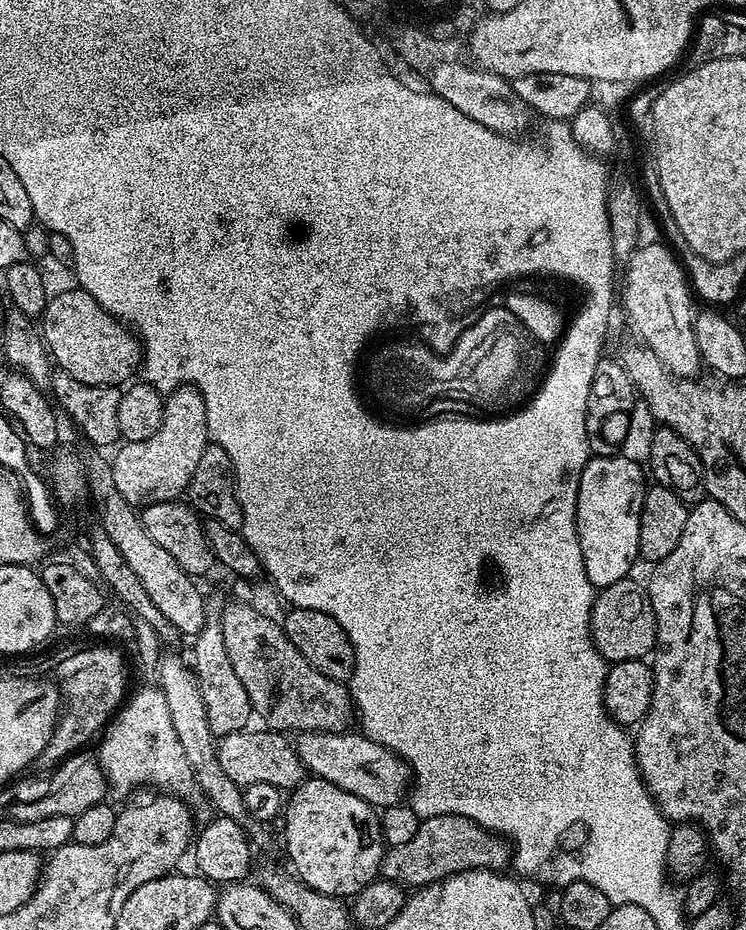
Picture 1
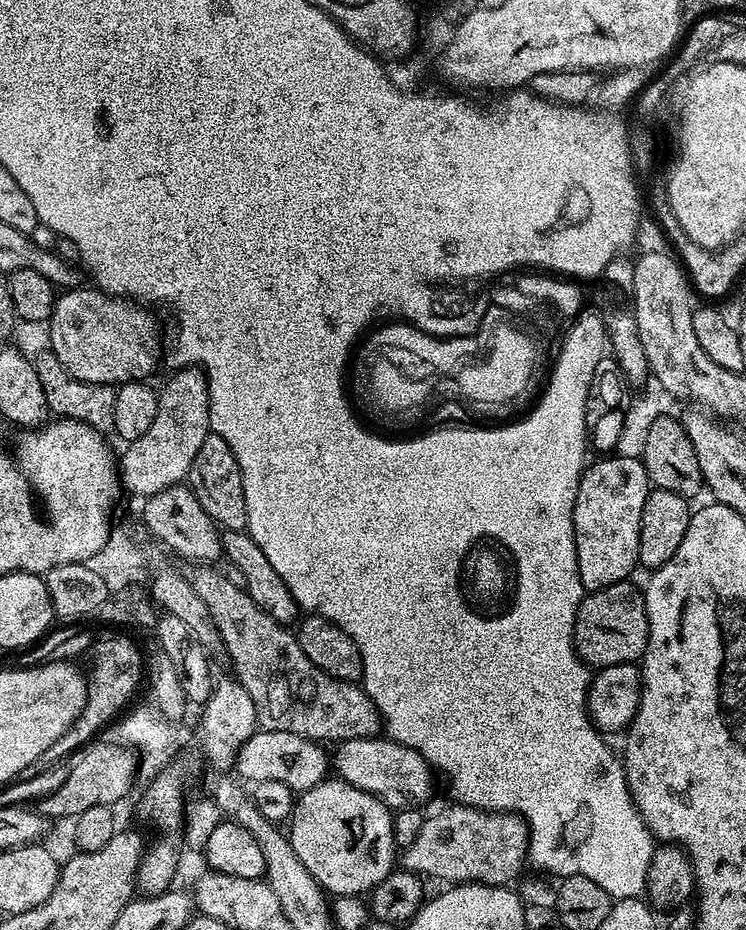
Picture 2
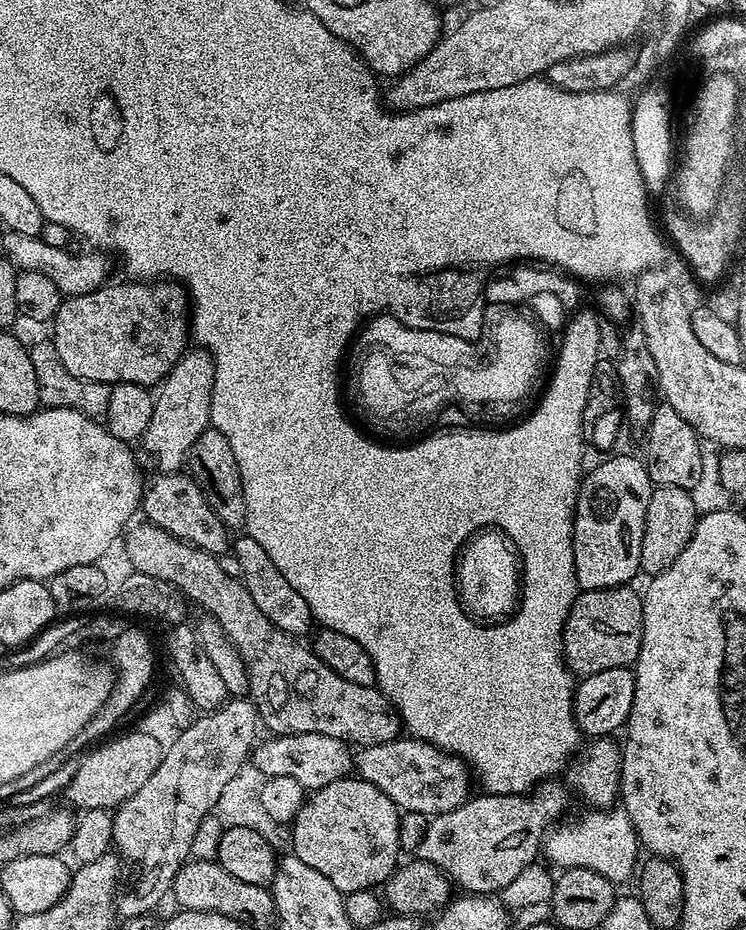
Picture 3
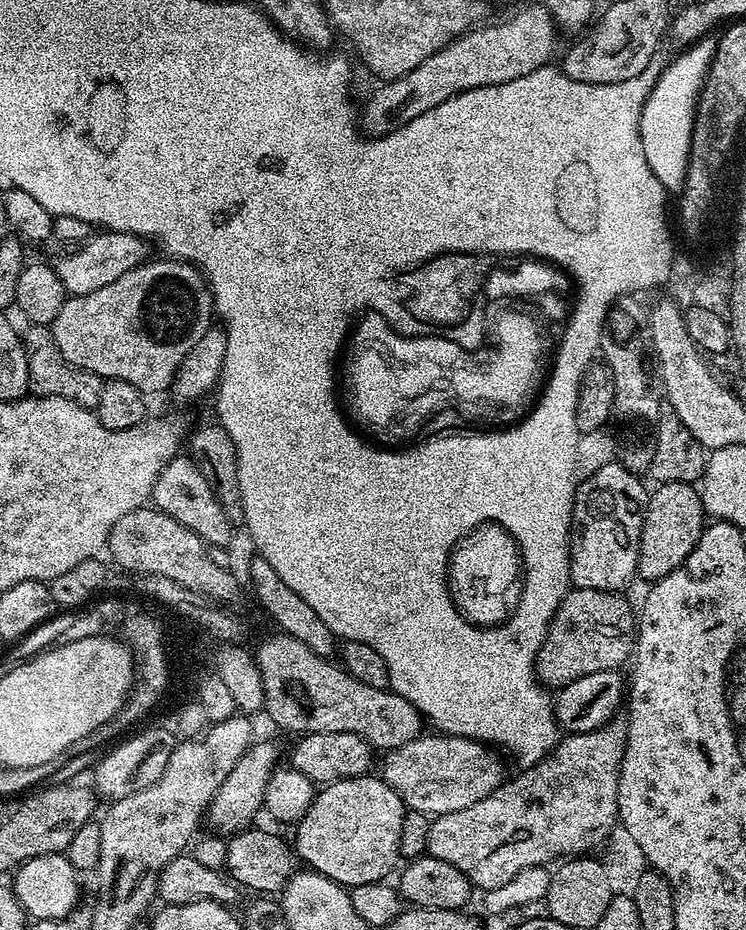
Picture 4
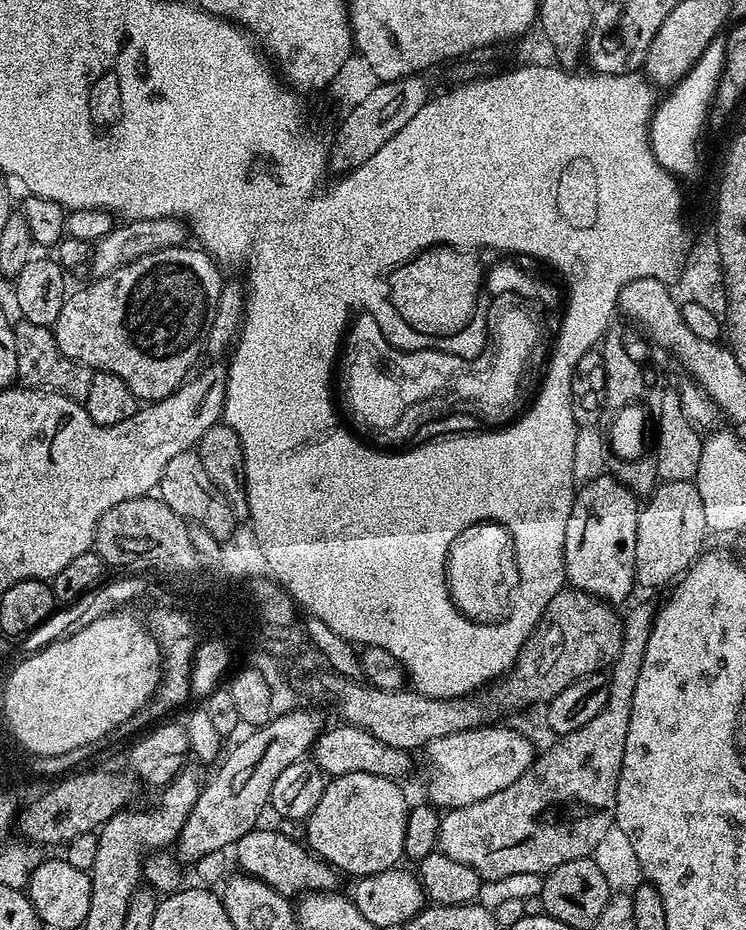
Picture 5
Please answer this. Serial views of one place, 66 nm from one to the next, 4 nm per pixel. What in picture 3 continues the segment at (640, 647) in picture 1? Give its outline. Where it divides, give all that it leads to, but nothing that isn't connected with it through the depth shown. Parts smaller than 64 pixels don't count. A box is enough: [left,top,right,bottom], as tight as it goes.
[564,587,644,678]

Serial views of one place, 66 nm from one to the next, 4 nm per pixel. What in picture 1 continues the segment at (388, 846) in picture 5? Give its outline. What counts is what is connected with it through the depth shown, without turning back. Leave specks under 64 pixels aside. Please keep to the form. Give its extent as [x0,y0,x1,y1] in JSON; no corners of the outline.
[282,779,386,898]

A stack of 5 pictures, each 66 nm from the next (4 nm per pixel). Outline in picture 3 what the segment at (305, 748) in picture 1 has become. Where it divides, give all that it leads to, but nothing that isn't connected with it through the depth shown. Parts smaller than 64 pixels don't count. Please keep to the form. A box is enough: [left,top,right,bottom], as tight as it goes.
[354,738,470,817]

